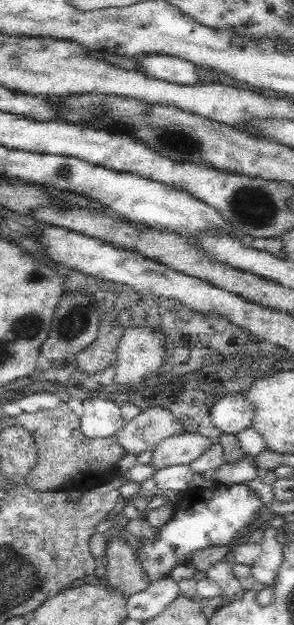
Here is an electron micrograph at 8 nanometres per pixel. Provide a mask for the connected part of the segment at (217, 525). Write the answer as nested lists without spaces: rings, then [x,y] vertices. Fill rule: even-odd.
[[[218,483],[216,489],[208,488],[208,491],[210,491],[210,497],[204,497],[202,501],[196,501],[194,505],[190,505],[186,509],[174,509],[174,517],[158,527],[154,539],[146,538],[142,540],[140,549],[136,549],[136,558],[139,558],[138,564],[146,572],[150,582],[170,577],[170,571],[180,563],[188,564],[190,558],[198,549],[206,549],[214,547],[214,545],[218,547],[228,546],[254,517],[254,513],[263,505],[256,492],[246,484],[230,484],[227,486]]]

